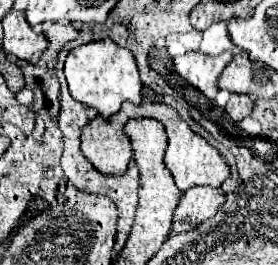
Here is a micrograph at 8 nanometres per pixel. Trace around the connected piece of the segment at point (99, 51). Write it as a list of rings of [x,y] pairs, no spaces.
[[[110,38],[88,42],[84,46],[70,50],[66,58],[64,74],[66,74],[66,82],[72,98],[84,106],[94,108],[106,120],[112,114],[116,114],[124,102],[132,102],[132,104],[142,102],[142,82],[138,76],[136,60],[130,50],[120,48]]]

